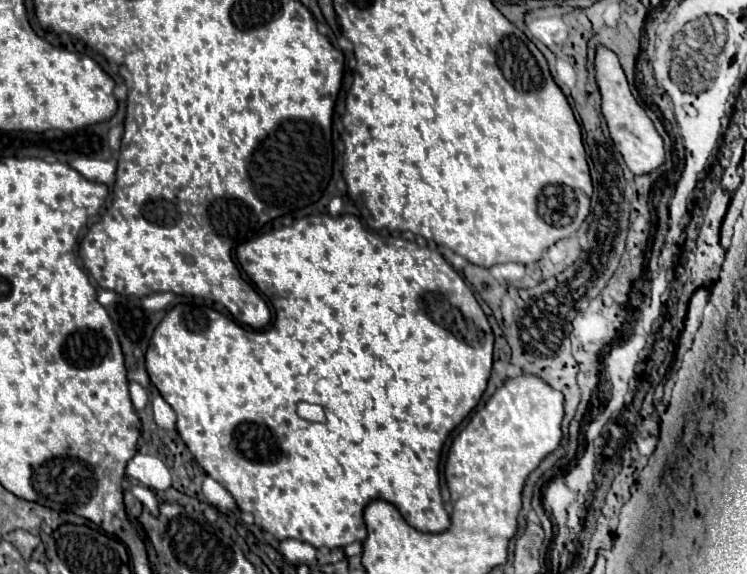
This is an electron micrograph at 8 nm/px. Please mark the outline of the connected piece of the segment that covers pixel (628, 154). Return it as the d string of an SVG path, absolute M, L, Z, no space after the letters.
M600 46L596 52L596 80L600 86L600 94L602 94L602 114L606 118L610 138L614 140L618 152L624 156L626 166L630 168L630 172L634 176L650 174L652 170L656 170L658 166L662 166L666 162L662 138L656 132L652 120L646 116L646 112L638 106L638 102L630 94L626 76L620 68L616 54L604 46Z

